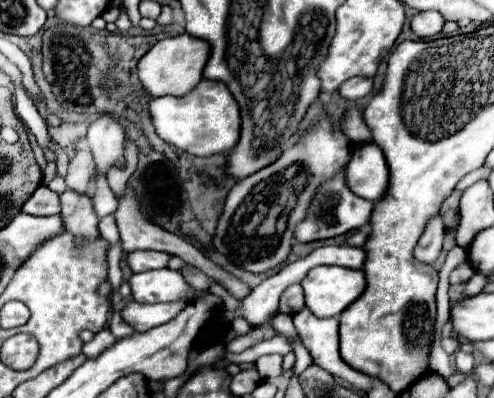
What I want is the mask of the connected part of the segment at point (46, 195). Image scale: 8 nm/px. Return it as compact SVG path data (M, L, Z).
M37 188L23 206L23 212L33 216L51 216L51 214L57 214L59 210L61 210L59 194L49 188Z

